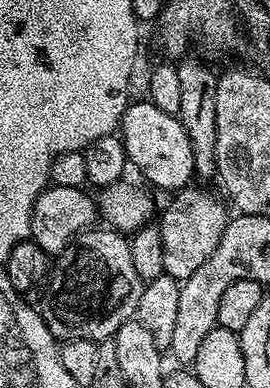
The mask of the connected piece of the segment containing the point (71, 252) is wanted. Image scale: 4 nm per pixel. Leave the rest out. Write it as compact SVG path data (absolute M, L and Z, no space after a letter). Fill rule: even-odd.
M88 229L76 235L73 242L54 256L49 267L49 278L46 280L47 304L41 307L41 314L49 333L56 340L92 339L94 343L112 338L125 325L125 321L136 318L145 283L138 277L131 256L131 244L126 234L114 229L95 231Z

